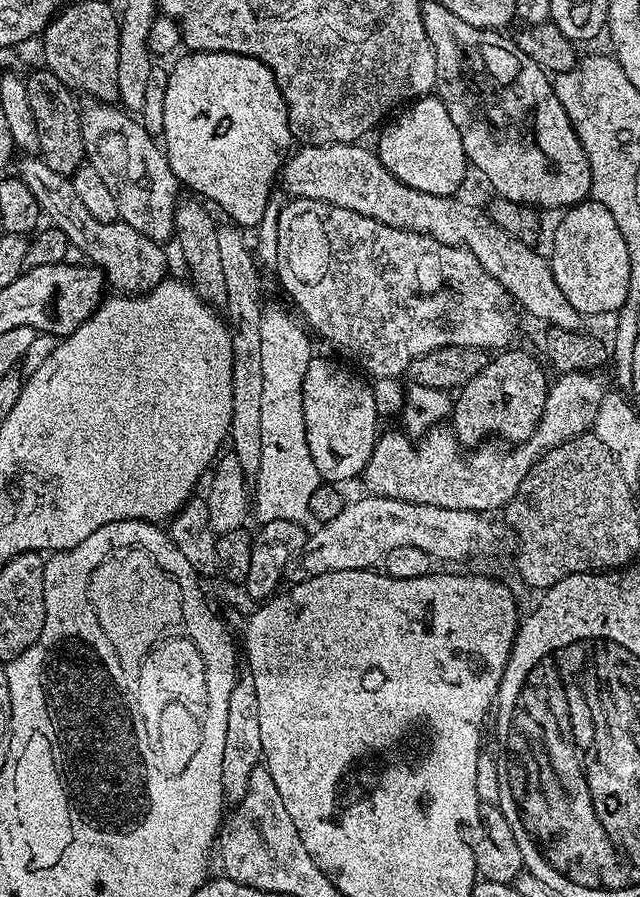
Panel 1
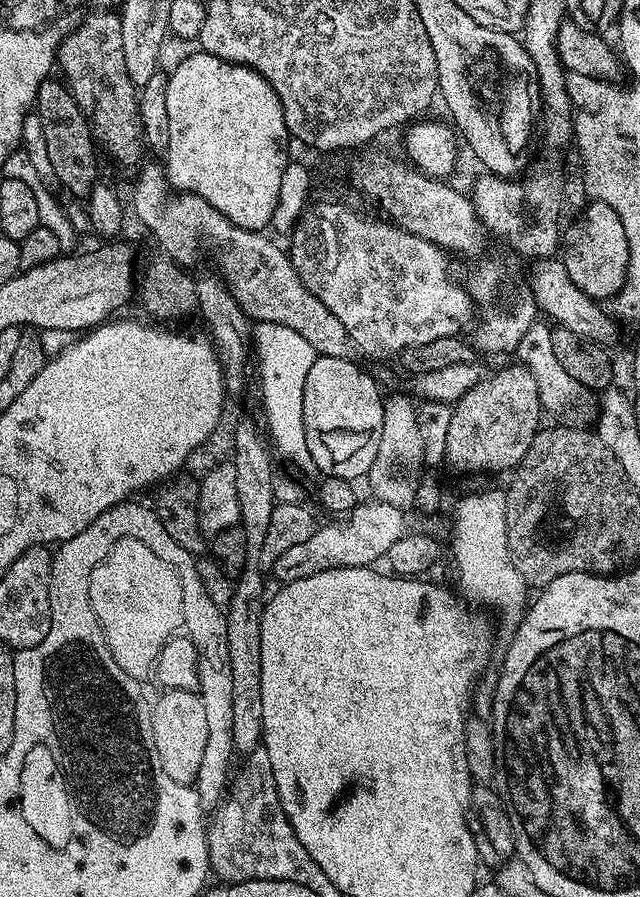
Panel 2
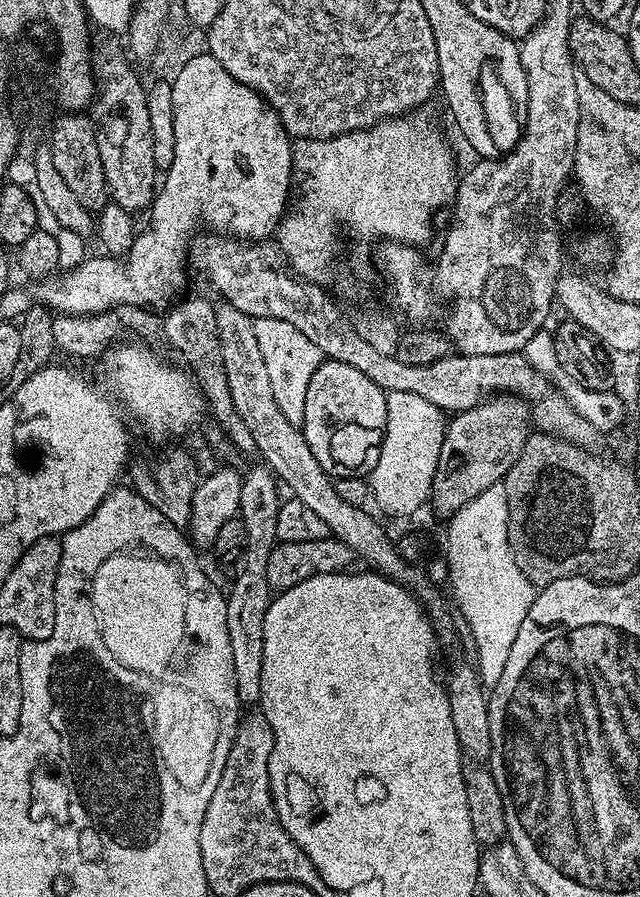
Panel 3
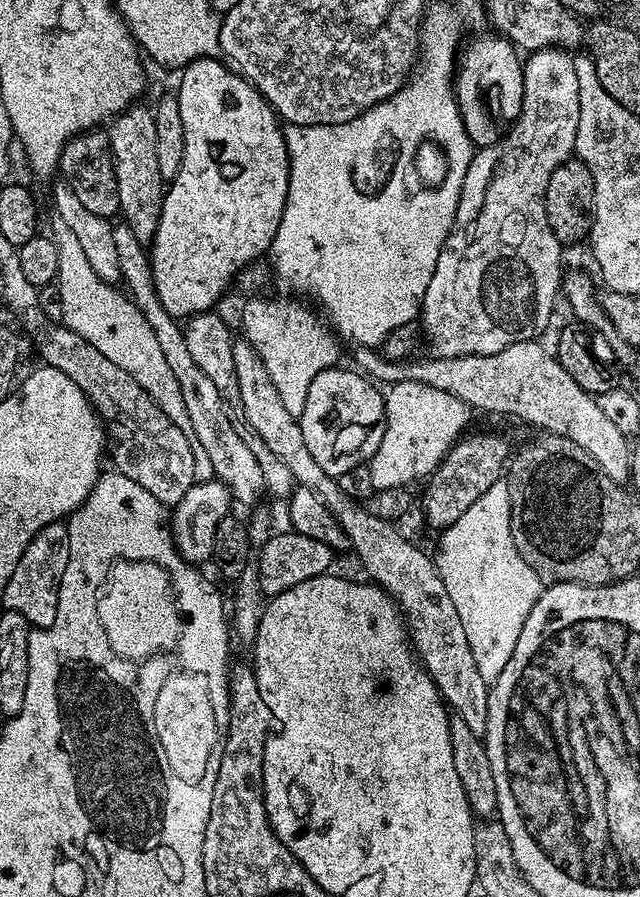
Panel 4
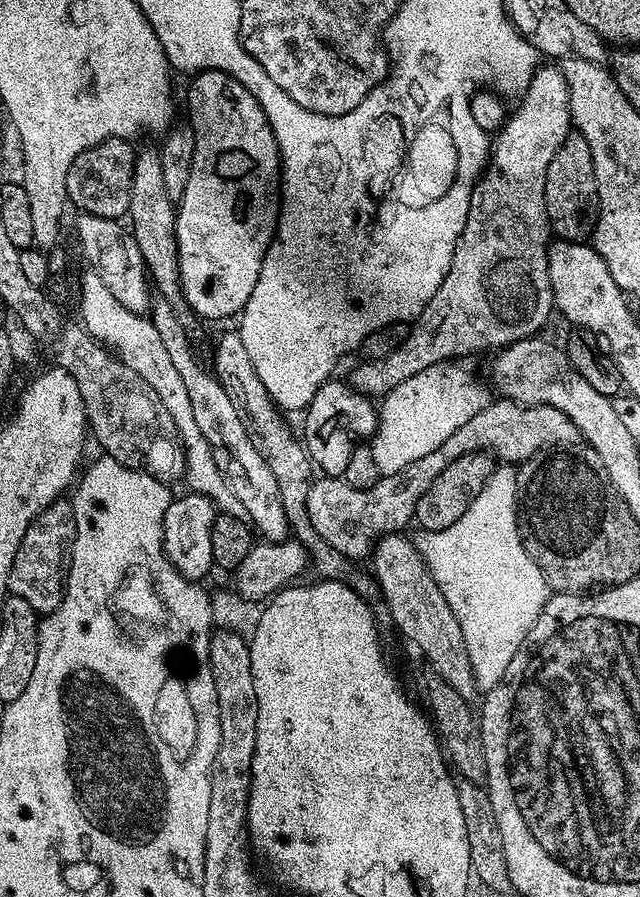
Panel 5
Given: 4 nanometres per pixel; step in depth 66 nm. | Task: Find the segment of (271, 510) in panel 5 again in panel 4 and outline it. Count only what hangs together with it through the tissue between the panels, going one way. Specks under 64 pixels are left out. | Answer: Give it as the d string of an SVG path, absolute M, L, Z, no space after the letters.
M123 222L117 223L113 227L112 233L114 234L114 246L118 246L120 273L123 283L128 283L129 290L127 289L127 291L130 293L130 299L136 305L136 308L144 313L146 322L150 324L155 337L158 338L159 345L162 346L163 357L166 358L167 365L170 366L175 377L178 378L179 389L182 390L182 400L185 402L186 424L190 429L191 439L206 450L207 457L210 458L213 466L215 479L221 480L232 491L233 501L237 505L254 503L260 495L263 497L266 492L264 479L262 478L262 466L258 466L258 458L254 458L254 454L250 454L250 449L246 447L246 442L242 442L242 438L238 438L238 430L234 430L234 426L230 422L230 414L226 414L225 400L218 394L218 386L214 386L214 382L210 382L210 378L206 374L202 374L198 362L194 362L194 357L190 354L189 347L186 346L183 327L178 323L177 317L170 315L162 306L162 302L156 293L150 256L145 245L140 244L138 238L134 238L134 230L130 230L128 225Z

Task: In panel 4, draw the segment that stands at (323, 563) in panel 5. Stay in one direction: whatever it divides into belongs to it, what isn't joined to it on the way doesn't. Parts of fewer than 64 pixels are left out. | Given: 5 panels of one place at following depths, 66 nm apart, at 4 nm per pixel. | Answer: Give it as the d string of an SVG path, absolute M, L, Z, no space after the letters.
M210 311L187 317L186 323L183 325L186 346L189 347L194 362L198 362L202 374L206 374L210 378L210 382L214 382L214 386L218 386L218 394L225 400L226 414L230 414L230 422L234 426L234 430L238 430L238 438L242 438L242 442L246 442L246 447L250 449L250 454L254 454L254 458L258 458L258 466L262 466L262 478L267 495L269 497L277 496L280 502L287 501L294 487L292 475L290 470L286 470L286 462L282 462L282 458L278 458L278 454L274 454L274 450L270 450L270 446L266 446L266 442L262 442L262 438L258 438L258 434L249 426L248 420L244 416L234 370L234 350L232 349L234 333L228 329L227 322L216 315L215 311Z

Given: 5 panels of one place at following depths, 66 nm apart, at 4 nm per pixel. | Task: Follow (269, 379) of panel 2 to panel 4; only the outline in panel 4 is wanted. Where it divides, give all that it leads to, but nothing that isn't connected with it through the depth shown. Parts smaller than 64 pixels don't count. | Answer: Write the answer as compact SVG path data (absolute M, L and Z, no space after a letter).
M252 300L244 308L243 335L254 346L274 382L274 390L282 397L282 406L290 410L294 417L300 417L306 402L306 390L310 382L318 378L322 361L320 348L328 344L328 336L320 329L320 324L300 304L271 304L268 300Z

